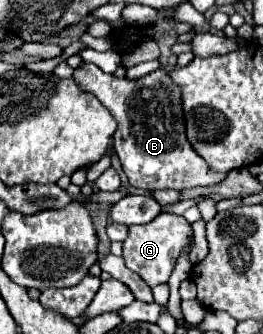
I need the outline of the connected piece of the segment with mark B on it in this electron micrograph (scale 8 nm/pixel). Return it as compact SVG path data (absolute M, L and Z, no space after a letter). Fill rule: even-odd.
M82 63L78 69L74 69L72 79L84 91L96 95L114 115L118 123L114 133L114 149L132 187L140 187L146 191L184 191L198 185L216 185L224 179L222 173L212 173L206 161L192 149L192 145L188 145L188 139L184 137L180 87L172 83L172 79L162 69L130 81L108 75L94 63Z

